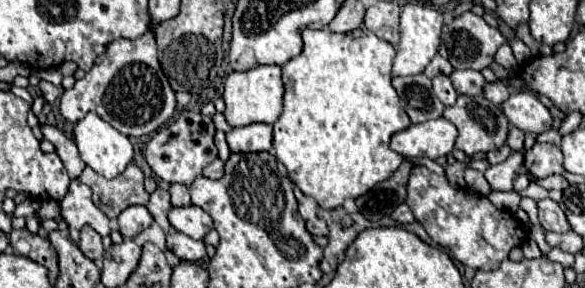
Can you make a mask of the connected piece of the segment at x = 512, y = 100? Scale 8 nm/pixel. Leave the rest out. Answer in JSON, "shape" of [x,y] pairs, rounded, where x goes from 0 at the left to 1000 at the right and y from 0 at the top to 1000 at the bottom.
{"shape":[[[901,316],[874,323],[870,344],[860,351],[856,378],[860,378],[867,420],[897,462],[904,462],[904,455],[928,462],[945,427],[938,378],[915,330],[901,323]]]}

